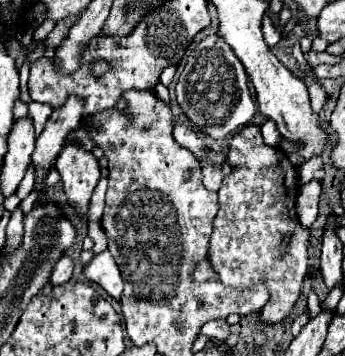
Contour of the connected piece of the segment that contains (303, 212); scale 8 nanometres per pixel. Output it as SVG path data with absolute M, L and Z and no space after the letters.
M310 181L300 187L298 199L296 199L296 215L302 223L302 227L312 227L312 223L318 219L320 193L322 193L322 187L318 181Z

